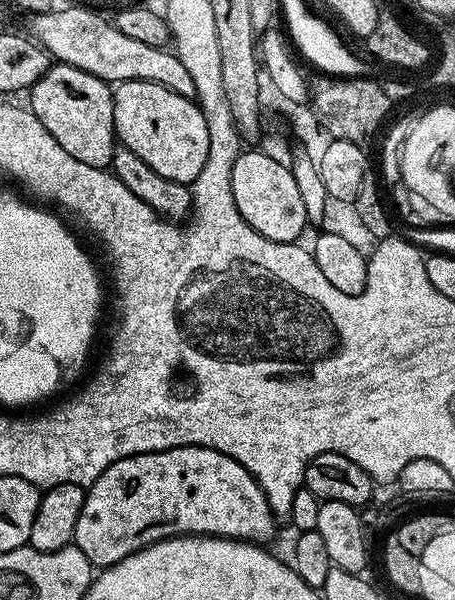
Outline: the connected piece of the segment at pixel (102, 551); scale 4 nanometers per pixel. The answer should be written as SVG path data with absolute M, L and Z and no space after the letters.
M184 445L158 453L136 453L111 463L111 467L88 486L83 511L79 511L79 523L75 523L72 544L87 555L94 567L104 567L119 563L119 559L127 559L127 555L168 537L200 535L269 543L265 541L273 537L273 524L275 518L271 507L247 467L214 449Z

